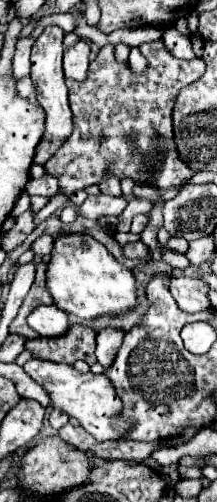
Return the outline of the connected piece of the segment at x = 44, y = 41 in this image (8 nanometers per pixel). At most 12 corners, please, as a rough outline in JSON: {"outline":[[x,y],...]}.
{"outline":[[48,26],[32,46],[30,78],[46,110],[34,164],[72,134],[62,74],[64,30]]}

